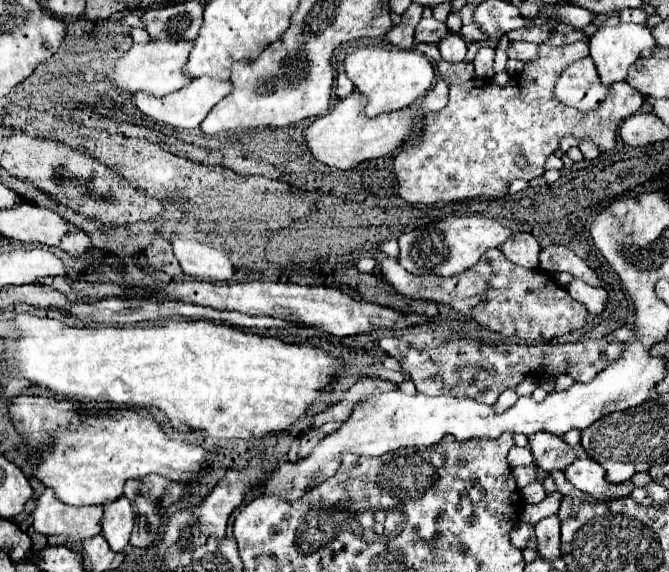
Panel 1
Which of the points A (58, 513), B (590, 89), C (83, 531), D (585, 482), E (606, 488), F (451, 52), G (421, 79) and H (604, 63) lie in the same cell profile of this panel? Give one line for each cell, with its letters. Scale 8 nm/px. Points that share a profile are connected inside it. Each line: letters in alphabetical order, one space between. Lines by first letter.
A C
B
D E
F
G
H

